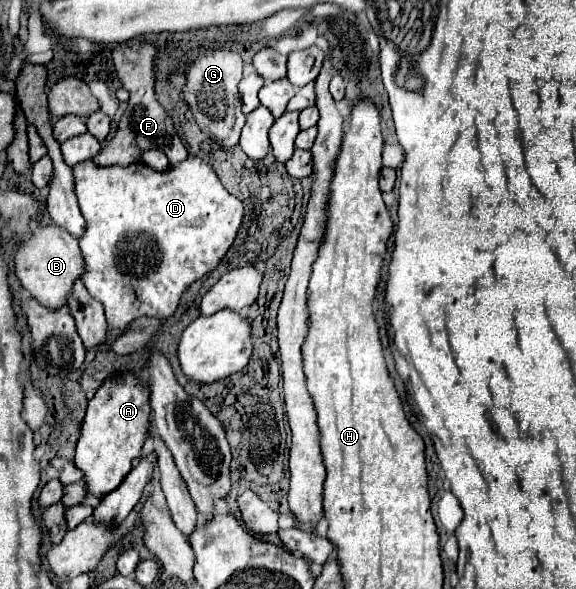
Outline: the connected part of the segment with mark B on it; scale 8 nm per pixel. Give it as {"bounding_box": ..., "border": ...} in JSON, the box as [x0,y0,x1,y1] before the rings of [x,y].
{"bounding_box":[16,226,86,310],"border":[[[32,226],[32,236],[22,242],[20,250],[16,252],[16,276],[20,278],[22,286],[50,310],[62,308],[68,304],[68,296],[74,290],[74,282],[82,278],[86,272],[84,258],[78,248],[78,240],[70,236],[66,230],[58,226]]]}

